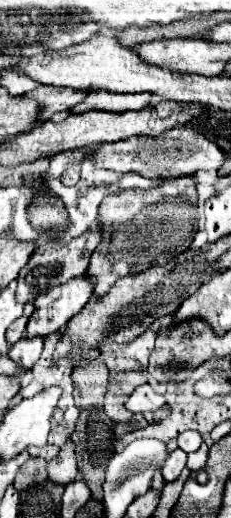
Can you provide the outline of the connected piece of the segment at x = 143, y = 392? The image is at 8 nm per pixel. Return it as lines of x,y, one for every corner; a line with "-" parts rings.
149,384
139,386
139,388
129,396
129,400
125,402
127,410
131,410
131,412
141,412
141,414
145,414
145,412
155,412
155,410
163,408
165,404
167,404
167,400
165,400
161,394
155,394

